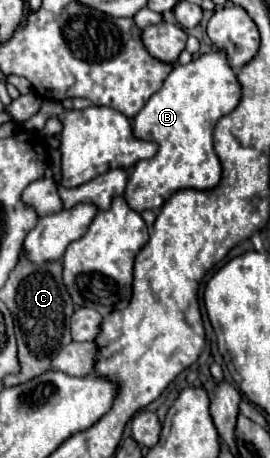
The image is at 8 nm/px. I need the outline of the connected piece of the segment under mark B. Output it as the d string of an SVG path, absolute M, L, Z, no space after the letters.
M208 52L208 54L192 60L186 66L176 64L174 70L164 80L162 88L156 94L152 94L152 98L146 102L146 106L136 114L136 128L132 128L134 136L138 140L148 140L148 142L158 144L158 152L154 158L142 160L132 168L132 174L128 178L126 192L124 192L124 198L130 204L130 208L134 208L136 212L144 212L144 210L158 212L162 208L162 204L178 190L186 190L186 188L212 190L212 188L216 188L222 178L222 166L220 166L220 160L212 146L212 130L214 130L214 124L224 114L232 112L238 102L240 102L240 84L236 80L234 70L228 66L224 52Z

